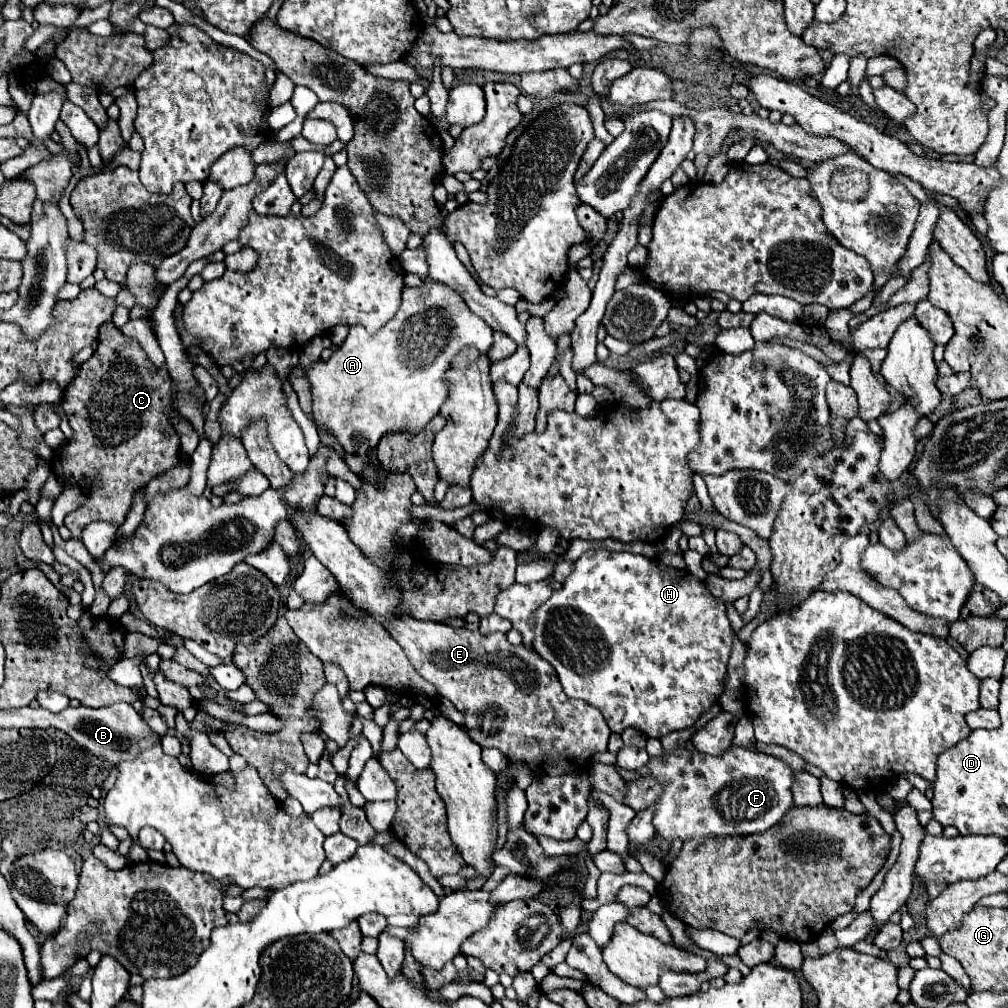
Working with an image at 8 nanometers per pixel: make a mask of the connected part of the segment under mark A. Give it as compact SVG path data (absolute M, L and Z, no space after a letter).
M424 282L420 288L404 288L404 292L402 292L402 306L400 306L400 310L396 312L396 316L394 316L390 322L386 322L384 328L380 328L374 336L368 336L368 332L364 330L364 326L352 326L348 338L346 338L344 344L330 356L330 360L326 360L326 362L324 362L324 360L318 360L318 362L314 362L314 364L310 366L310 370L304 370L304 376L306 376L306 380L310 382L312 414L314 414L314 424L316 424L316 428L330 432L330 434L336 438L336 442L340 444L340 448L344 450L344 454L360 454L360 456L362 456L362 454L372 454L374 448L376 448L376 444L378 444L378 440L380 440L382 436L386 436L386 434L392 434L392 432L418 434L418 432L428 424L428 420L438 414L440 404L444 404L444 400L448 398L448 386L446 386L446 382L444 382L444 372L448 370L448 366L450 366L452 358L456 356L456 352L460 352L460 350L466 348L466 346L474 346L476 350L480 350L482 354L486 354L488 348L492 346L492 328L490 328L480 316L472 314L472 312L468 310L468 306L464 304L464 300L462 300L452 288L448 288L448 286L440 284L440 282Z

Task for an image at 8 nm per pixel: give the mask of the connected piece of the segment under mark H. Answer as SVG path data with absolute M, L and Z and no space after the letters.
M588 550L574 562L574 572L562 584L562 590L554 590L552 600L544 602L540 610L534 614L534 650L554 666L566 696L588 702L598 708L606 718L612 732L622 734L626 728L636 728L644 732L648 738L662 738L668 732L690 728L702 714L706 714L716 698L722 694L722 684L728 668L728 660L734 646L734 632L730 620L726 616L724 604L716 602L712 594L708 594L702 580L692 576L688 570L676 570L664 564L658 564L646 556L630 554L630 552L610 552L610 550Z

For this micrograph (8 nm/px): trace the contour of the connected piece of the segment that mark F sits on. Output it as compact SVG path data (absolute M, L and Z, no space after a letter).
M736 746L728 748L722 756L710 756L700 754L692 748L682 748L676 754L664 754L658 758L652 758L648 762L648 768L656 780L664 786L664 794L660 796L660 802L656 802L656 814L654 814L654 828L668 838L670 842L674 838L724 838L728 834L754 834L764 832L772 828L780 818L792 808L792 768L764 752L754 750L740 750Z

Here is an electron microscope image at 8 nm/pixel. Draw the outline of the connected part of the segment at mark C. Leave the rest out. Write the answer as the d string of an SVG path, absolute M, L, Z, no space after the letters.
M112 322L100 326L94 356L80 366L80 374L64 392L62 408L74 432L72 442L54 450L52 472L64 484L78 484L90 474L98 474L98 486L86 492L88 500L64 518L64 526L74 538L90 520L122 524L132 494L152 478L180 464L180 438L166 418L166 408L174 408L172 380L166 366L156 370L144 350L128 340Z

